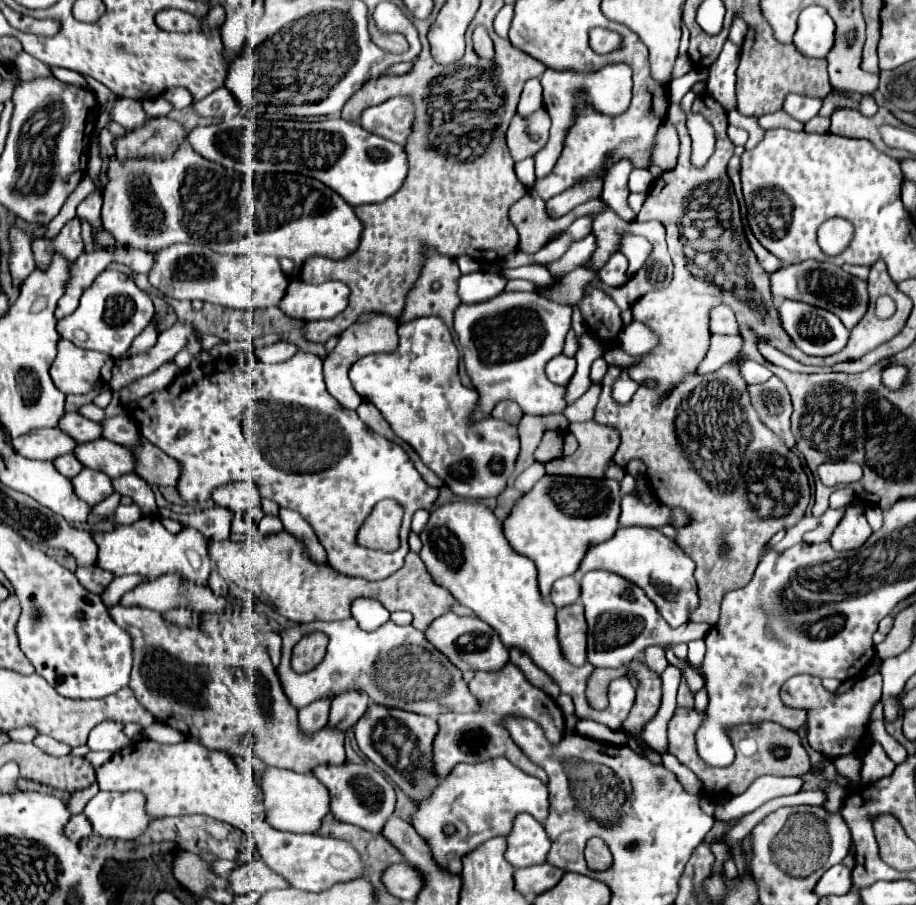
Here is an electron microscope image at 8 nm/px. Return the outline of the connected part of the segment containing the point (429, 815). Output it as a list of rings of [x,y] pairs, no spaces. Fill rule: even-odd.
[[[497,757],[489,759],[485,763],[455,767],[451,775],[441,779],[439,787],[431,793],[431,799],[427,803],[417,805],[417,813],[413,815],[413,825],[417,827],[417,833],[427,841],[431,847],[433,861],[449,871],[459,875],[461,873],[461,857],[471,851],[475,845],[497,837],[497,835],[509,835],[513,827],[513,819],[517,813],[529,813],[541,823],[549,815],[549,791],[543,781],[537,777],[531,777],[519,767],[515,767],[509,759]],[[445,825],[455,825],[455,835],[443,835]]]

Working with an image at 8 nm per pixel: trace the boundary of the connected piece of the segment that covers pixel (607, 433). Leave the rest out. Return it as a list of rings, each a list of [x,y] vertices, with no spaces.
[[[585,421],[585,423],[569,425],[569,431],[577,437],[579,449],[569,457],[559,457],[545,463],[547,475],[571,475],[571,477],[591,477],[591,479],[615,479],[615,481],[623,479],[625,471],[621,467],[615,467],[611,459],[611,455],[617,451],[619,445],[619,435],[613,427],[603,427],[597,425],[595,421]]]

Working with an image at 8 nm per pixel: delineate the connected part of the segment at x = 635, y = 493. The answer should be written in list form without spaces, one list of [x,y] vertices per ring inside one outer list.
[[[637,479],[637,487],[631,493],[623,495],[621,501],[621,525],[639,525],[639,527],[653,527],[661,529],[663,525],[671,527],[685,527],[689,523],[687,511],[681,507],[669,507],[659,501],[645,505],[641,501],[641,493],[645,491],[645,479]]]

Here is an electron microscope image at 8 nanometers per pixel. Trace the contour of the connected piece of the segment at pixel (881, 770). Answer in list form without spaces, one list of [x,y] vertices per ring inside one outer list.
[[[873,743],[867,755],[863,757],[863,769],[861,769],[861,781],[863,783],[873,783],[873,779],[891,775],[895,769],[895,763],[885,755],[883,747],[879,743]]]

